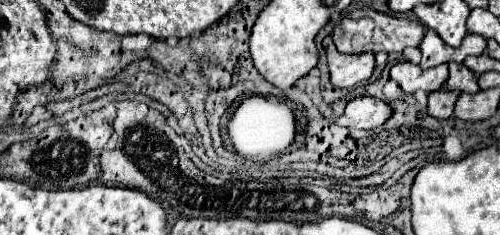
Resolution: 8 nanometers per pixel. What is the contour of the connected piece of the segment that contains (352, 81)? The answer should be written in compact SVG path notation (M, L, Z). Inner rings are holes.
M331 36L323 38L323 48L327 54L327 66L331 74L331 84L335 88L355 88L369 80L375 68L375 56L365 54L339 54L331 42Z

